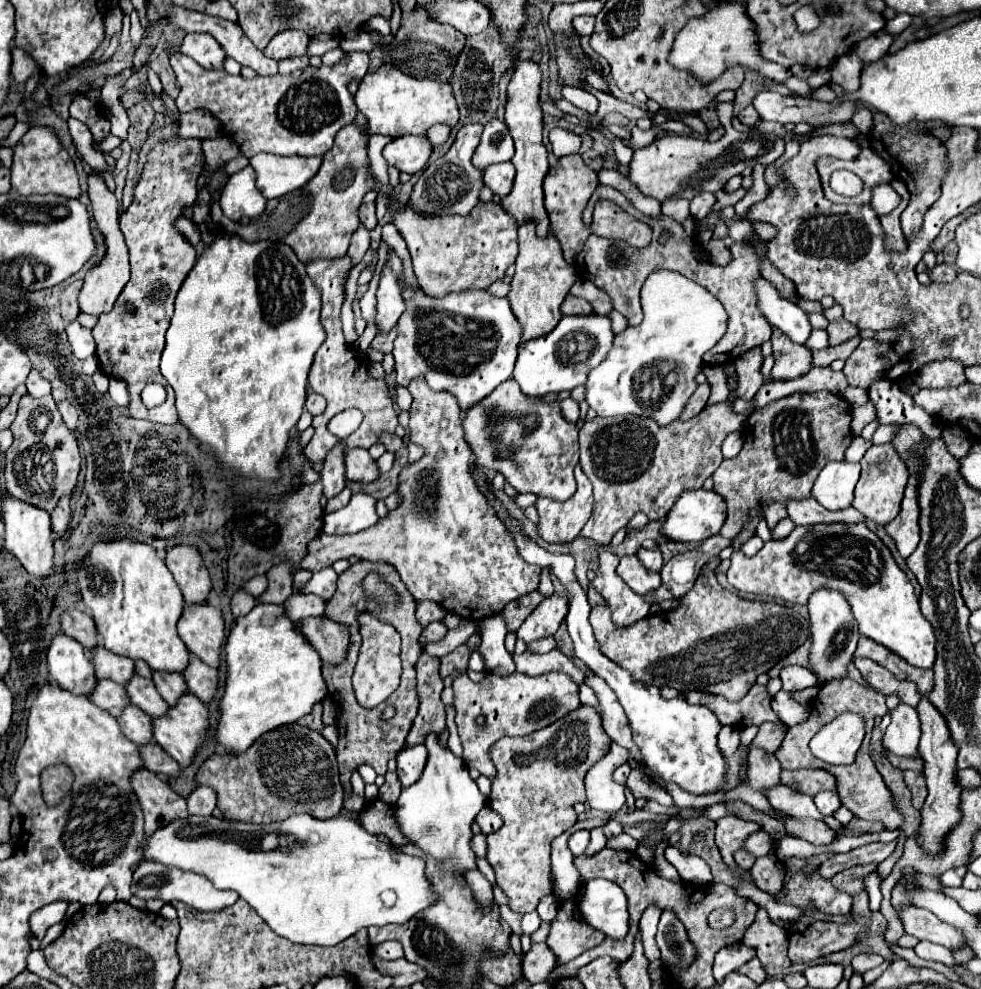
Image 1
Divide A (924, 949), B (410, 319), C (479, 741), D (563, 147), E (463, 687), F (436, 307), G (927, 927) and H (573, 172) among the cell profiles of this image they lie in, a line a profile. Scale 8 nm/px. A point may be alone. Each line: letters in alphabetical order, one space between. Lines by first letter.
A
B F
C E
D
G
H

